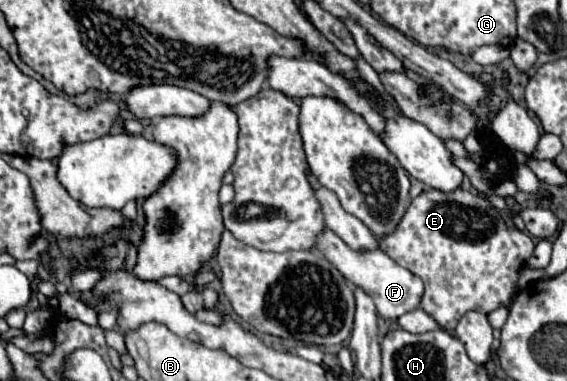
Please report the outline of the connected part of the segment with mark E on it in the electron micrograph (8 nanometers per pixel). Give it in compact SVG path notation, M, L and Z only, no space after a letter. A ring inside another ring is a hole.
M423 191L415 197L399 221L397 229L379 241L379 247L385 255L389 255L395 263L409 269L425 283L425 293L421 297L419 307L433 317L441 329L453 333L457 321L467 311L483 311L491 313L493 309L507 305L511 295L515 293L515 283L521 267L533 253L533 241L525 231L517 231L511 217L505 211L495 209L481 195L473 195L469 191L453 191L451 195L443 195L443 191Z

